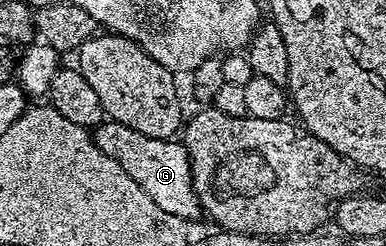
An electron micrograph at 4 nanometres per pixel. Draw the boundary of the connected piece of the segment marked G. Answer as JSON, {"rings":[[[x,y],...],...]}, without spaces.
{"rings":[[[105,119],[92,130],[93,142],[155,199],[155,203],[167,215],[192,219],[202,216],[201,198],[197,195],[197,186],[193,184],[193,168],[189,162],[189,152],[177,139],[152,137],[138,129],[127,127],[118,121]]]}

